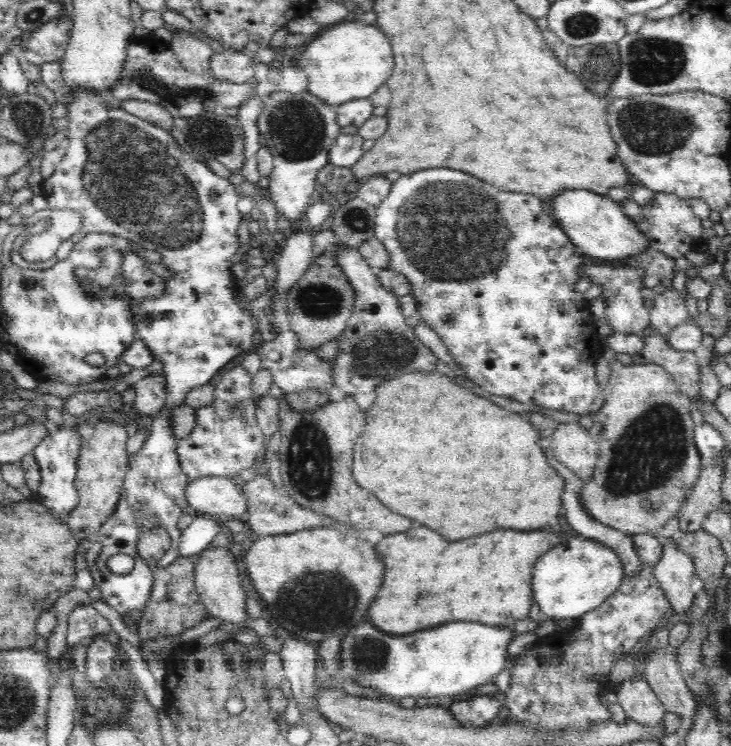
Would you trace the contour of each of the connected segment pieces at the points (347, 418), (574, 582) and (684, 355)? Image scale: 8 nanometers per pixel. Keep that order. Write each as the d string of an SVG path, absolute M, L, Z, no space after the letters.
M340 395L340 397L329 401L326 406L316 408L316 410L306 410L306 412L292 410L288 402L286 402L285 396L277 399L277 401L278 416L282 422L279 456L283 491L296 504L309 508L322 516L329 516L333 520L340 522L340 524L345 524L358 530L370 530L372 528L377 529L382 534L398 534L398 532L406 532L406 530L410 530L414 526L414 522L408 520L406 516L390 512L368 490L358 488L358 484L352 478L352 448L354 448L354 444L360 438L362 428L364 428L364 412L356 406L352 396Z
M571 533L568 535L568 540L567 535L564 536L562 542L556 548L552 548L550 552L545 552L544 556L534 563L531 580L527 583L527 587L532 589L533 601L538 604L542 619L555 622L561 619L580 617L585 612L590 612L600 606L618 590L624 575L623 564L612 548L591 538Z
M648 326L644 332L641 333L644 341L642 350L631 355L633 364L657 364L664 367L675 380L675 384L679 387L679 392L687 396L690 400L694 401L700 393L700 365L698 365L698 358L694 355L694 351L679 351L670 347L667 335L658 333L658 331Z

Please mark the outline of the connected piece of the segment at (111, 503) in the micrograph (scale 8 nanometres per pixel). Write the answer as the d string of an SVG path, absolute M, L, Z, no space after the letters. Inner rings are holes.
M100 421L95 425L90 440L84 440L78 452L76 480L79 501L63 522L69 526L72 536L80 541L93 539L98 528L116 512L123 482L129 469L129 455L126 450L129 440L126 428L114 421Z

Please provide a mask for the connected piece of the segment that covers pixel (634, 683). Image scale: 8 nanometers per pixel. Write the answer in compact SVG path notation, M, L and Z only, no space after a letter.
M635 675L633 680L625 680L617 686L618 701L627 718L648 728L662 724L665 706L652 691L650 684L643 676Z

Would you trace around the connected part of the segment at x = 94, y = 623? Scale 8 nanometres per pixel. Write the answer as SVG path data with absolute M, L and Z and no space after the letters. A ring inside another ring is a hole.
M91 604L78 605L68 617L68 645L86 641L103 634L116 634L112 624Z

